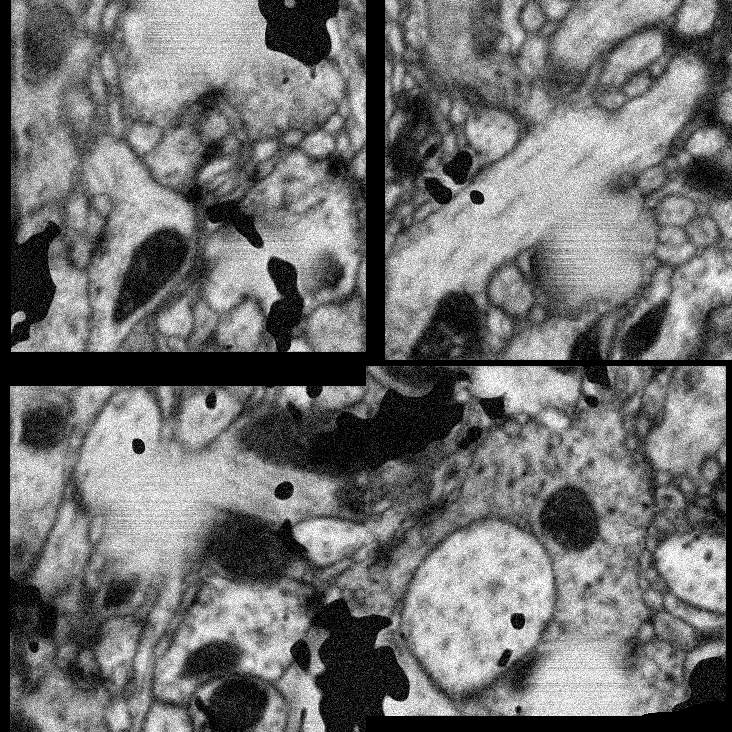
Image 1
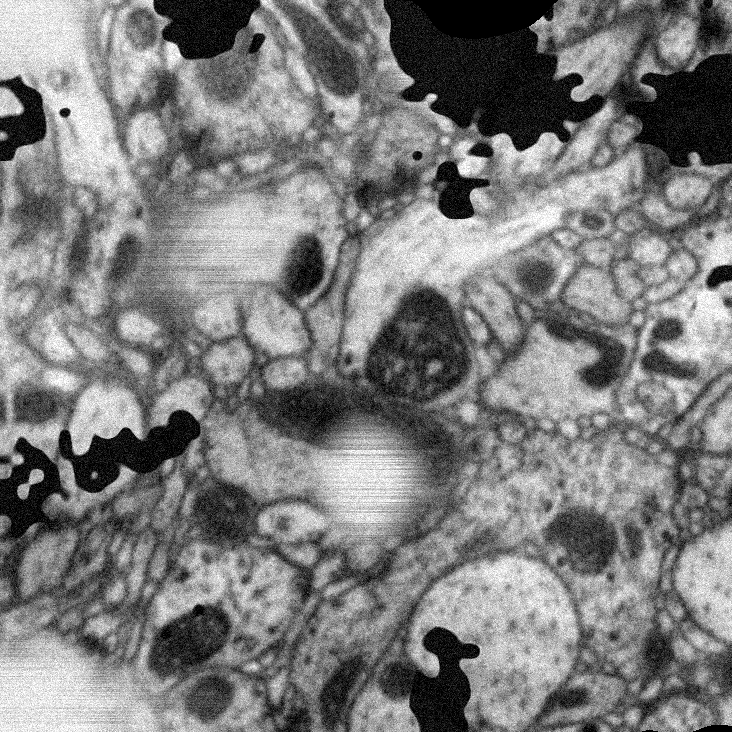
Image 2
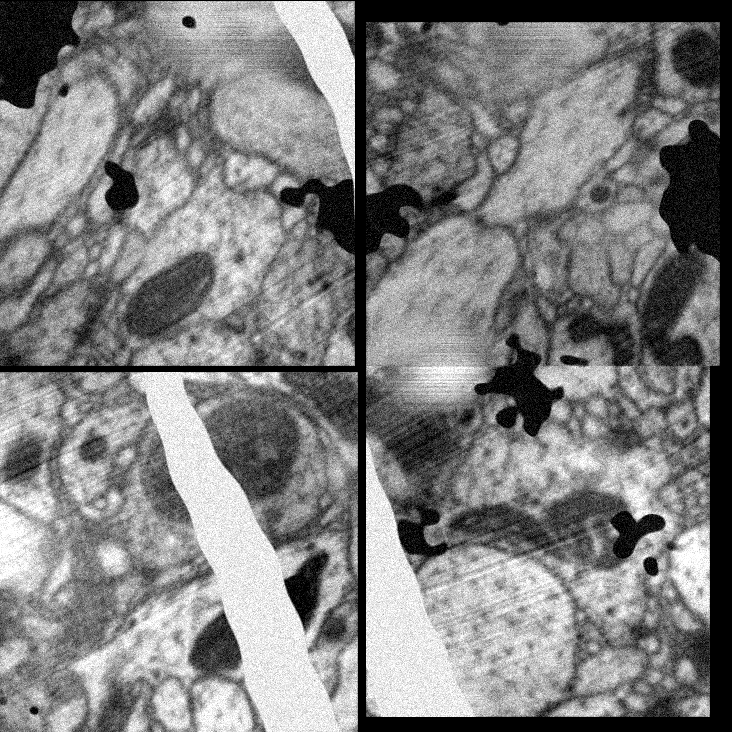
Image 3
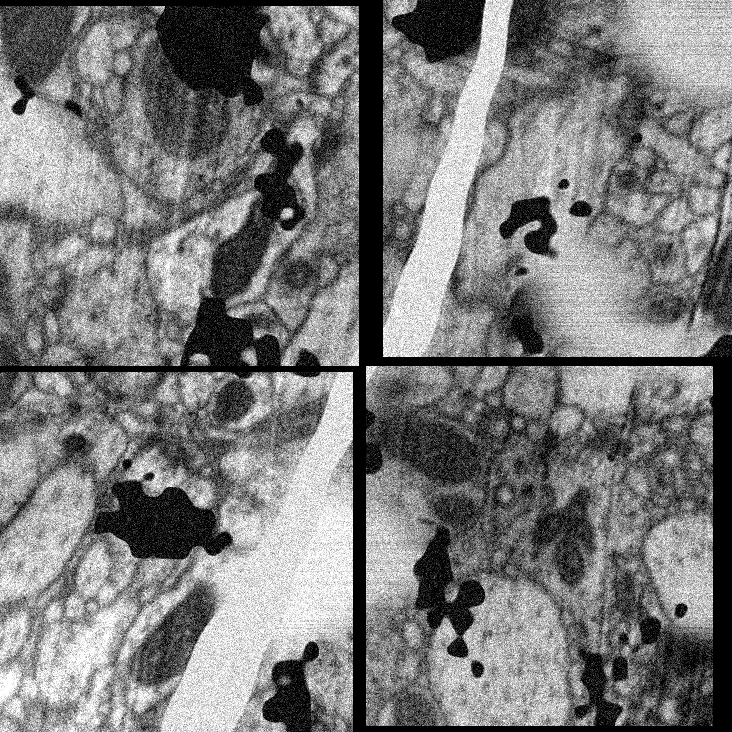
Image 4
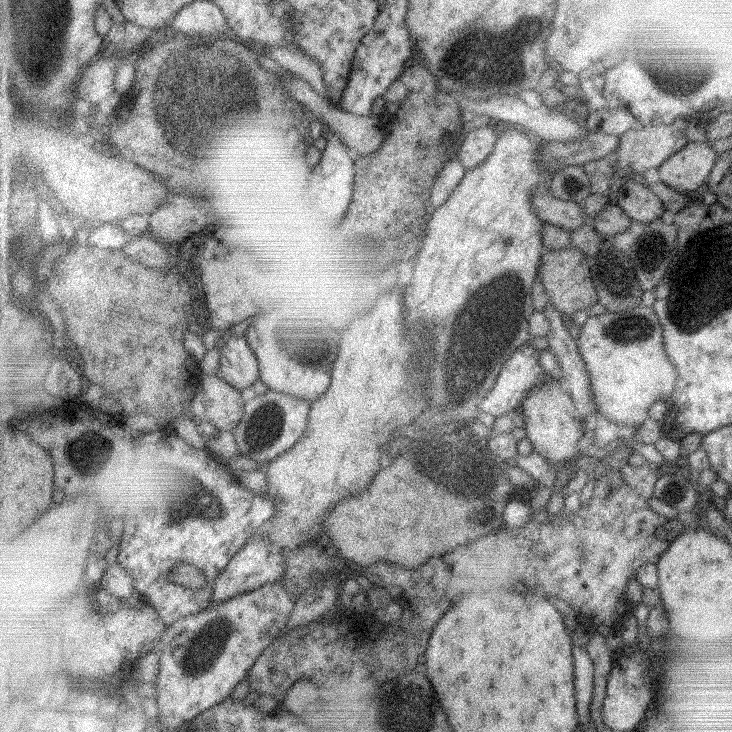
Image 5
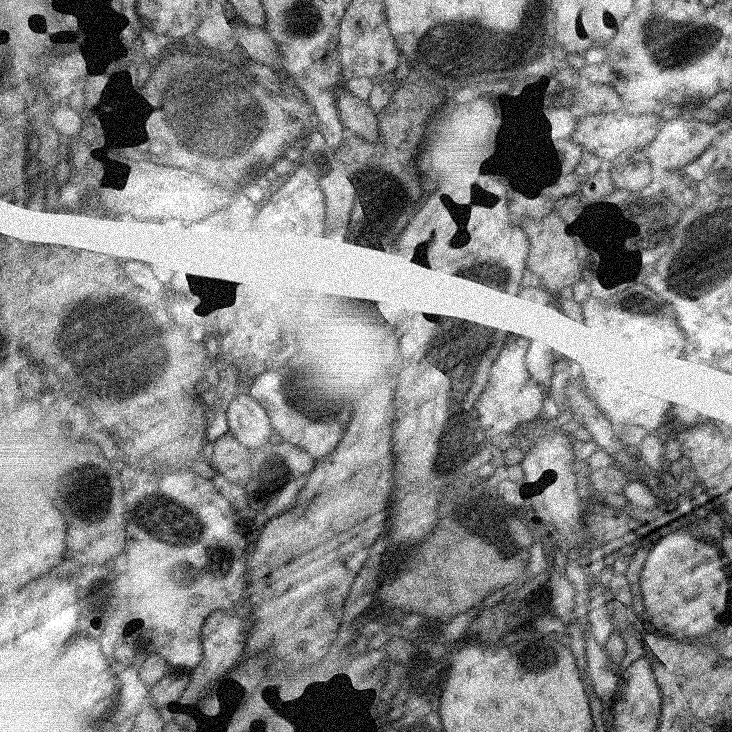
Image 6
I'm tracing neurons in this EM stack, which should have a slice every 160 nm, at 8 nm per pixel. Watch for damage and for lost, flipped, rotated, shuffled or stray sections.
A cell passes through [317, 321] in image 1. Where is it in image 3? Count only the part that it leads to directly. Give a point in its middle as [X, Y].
[320, 664]

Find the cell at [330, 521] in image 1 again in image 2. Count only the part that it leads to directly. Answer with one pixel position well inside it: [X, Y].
[290, 523]

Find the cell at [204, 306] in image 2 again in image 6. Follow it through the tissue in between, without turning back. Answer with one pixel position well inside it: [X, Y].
[250, 424]

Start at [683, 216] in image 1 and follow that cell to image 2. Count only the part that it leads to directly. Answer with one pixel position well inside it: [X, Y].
[649, 249]

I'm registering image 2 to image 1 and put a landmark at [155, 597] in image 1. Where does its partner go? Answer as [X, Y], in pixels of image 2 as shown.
[142, 570]

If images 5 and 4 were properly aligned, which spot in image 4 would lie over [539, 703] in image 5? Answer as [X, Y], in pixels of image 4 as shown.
[536, 714]

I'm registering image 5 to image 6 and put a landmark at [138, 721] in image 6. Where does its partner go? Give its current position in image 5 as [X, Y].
[131, 681]

